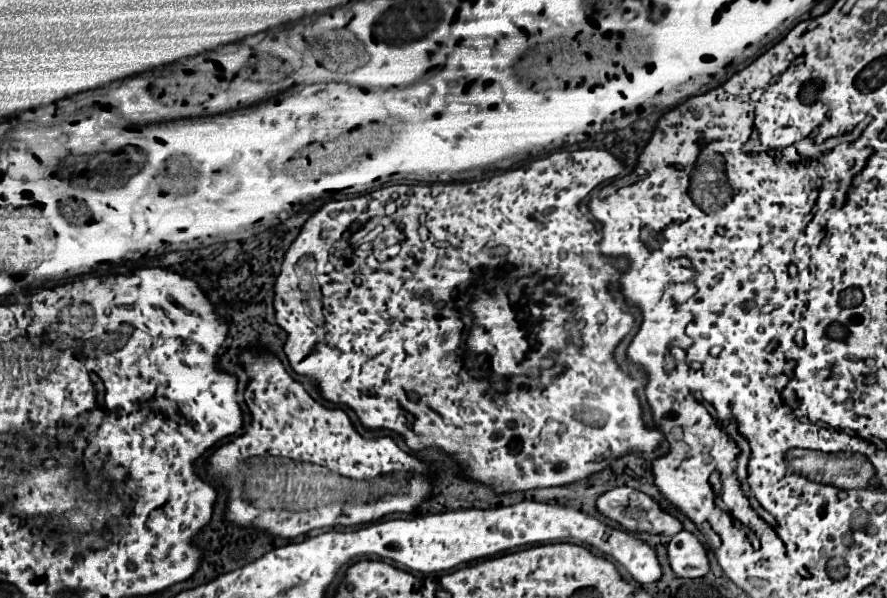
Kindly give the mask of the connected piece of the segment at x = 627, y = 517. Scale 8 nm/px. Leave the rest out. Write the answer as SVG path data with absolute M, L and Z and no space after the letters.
M616 487L598 497L598 511L632 533L676 535L682 531L682 521L666 513L652 497L630 487Z

